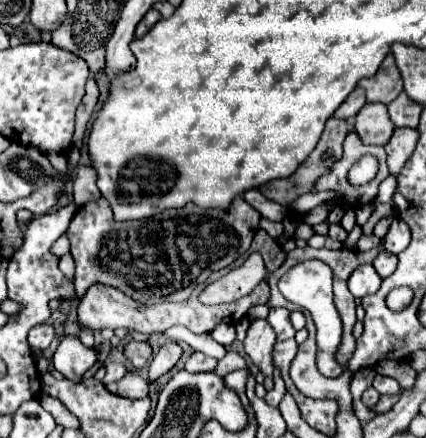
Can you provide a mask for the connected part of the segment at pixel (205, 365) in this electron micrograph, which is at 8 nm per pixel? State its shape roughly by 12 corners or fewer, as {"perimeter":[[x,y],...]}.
{"perimeter":[[193,352],[185,370],[213,372],[215,358]]}

